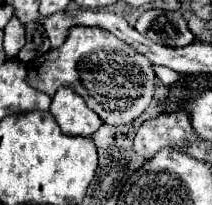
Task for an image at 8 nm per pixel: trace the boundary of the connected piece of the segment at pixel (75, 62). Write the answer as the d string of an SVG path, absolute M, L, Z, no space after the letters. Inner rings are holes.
M75 26L69 30L65 44L27 66L27 84L47 96L53 96L63 86L71 88L103 122L121 126L137 120L151 102L155 72L143 54L115 34L97 26Z

